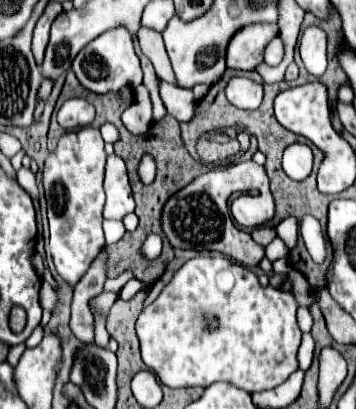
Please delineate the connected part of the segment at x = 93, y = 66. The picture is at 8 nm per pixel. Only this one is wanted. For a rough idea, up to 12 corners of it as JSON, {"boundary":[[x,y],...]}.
{"boundary":[[130,31],[90,41],[72,71],[94,93],[142,83]]}

